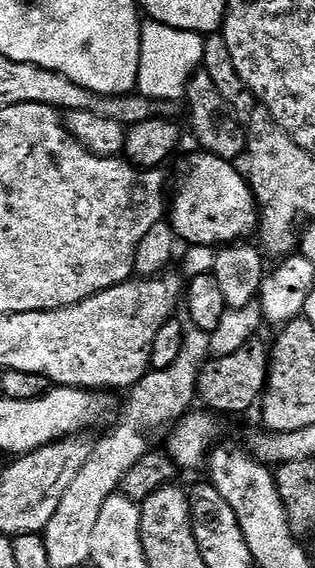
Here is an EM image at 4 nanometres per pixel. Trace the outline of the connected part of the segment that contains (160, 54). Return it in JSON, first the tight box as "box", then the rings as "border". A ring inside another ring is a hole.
{"box":[137,20,205,103],"border":[[[152,20],[143,22],[140,31],[137,92],[156,103],[179,102],[181,92],[187,88],[193,72],[203,64],[204,43],[205,38],[199,32],[176,30]],[[176,91],[180,91],[180,95]]]}

